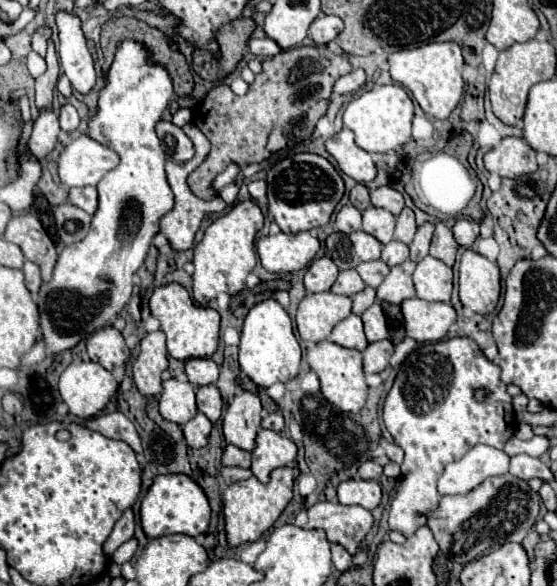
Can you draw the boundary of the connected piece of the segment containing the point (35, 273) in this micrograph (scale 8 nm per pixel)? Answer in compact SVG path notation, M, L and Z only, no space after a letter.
M24 262L24 274L26 274L26 288L32 292L32 296L38 294L42 278L40 278L40 268L34 262Z

